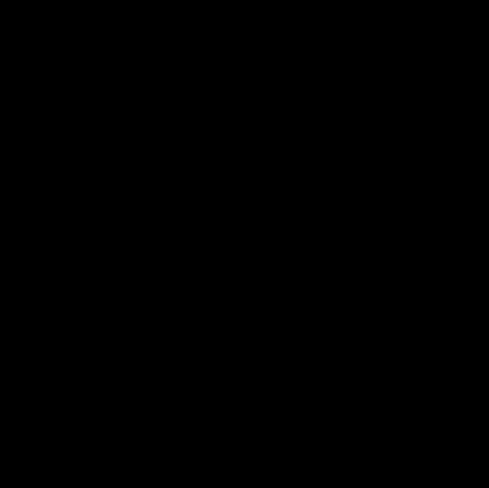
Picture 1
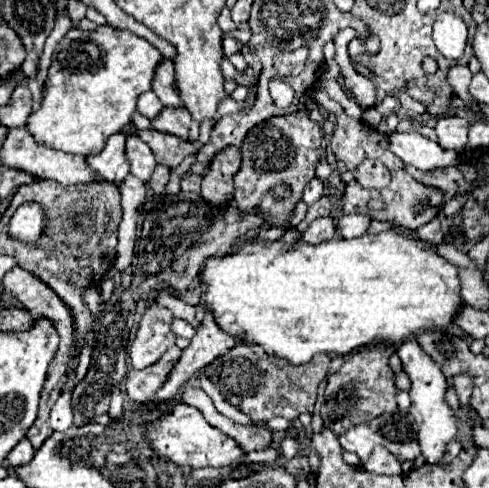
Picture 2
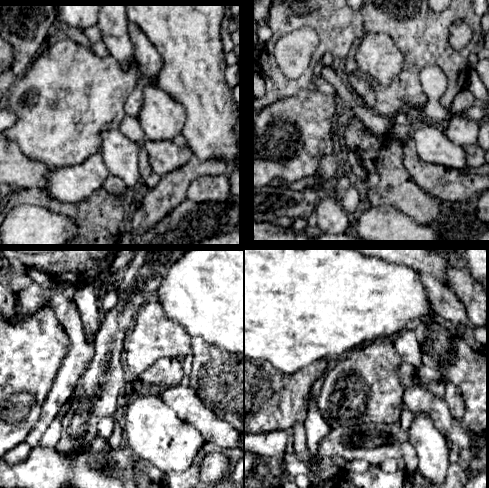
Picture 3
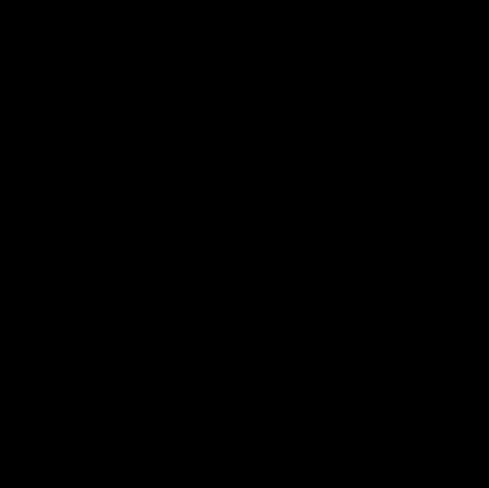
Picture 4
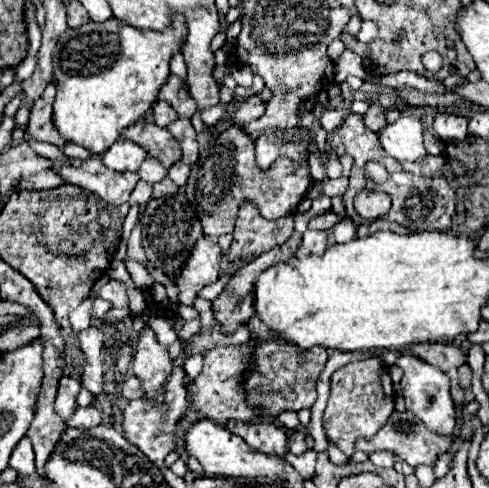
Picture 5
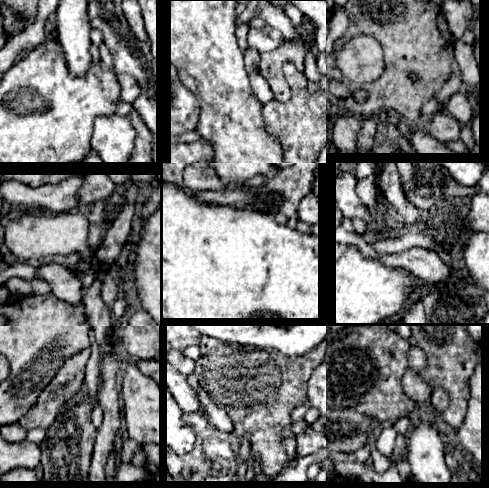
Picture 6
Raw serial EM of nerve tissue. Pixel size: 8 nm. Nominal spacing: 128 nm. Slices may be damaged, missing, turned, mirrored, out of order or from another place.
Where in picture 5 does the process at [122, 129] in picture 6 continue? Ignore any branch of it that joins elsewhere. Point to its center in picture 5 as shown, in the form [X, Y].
[152, 171]

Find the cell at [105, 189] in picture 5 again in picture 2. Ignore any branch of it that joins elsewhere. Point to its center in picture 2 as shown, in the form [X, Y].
[21, 151]

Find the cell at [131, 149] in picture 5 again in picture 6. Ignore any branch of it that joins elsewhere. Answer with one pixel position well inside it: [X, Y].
[64, 197]

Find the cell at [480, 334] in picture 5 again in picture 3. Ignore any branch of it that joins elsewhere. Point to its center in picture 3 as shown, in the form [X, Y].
[445, 303]

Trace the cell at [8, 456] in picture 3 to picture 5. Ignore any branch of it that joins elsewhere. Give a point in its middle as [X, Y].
[23, 459]

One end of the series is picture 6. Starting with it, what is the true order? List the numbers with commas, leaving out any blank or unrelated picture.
6, 3, 2, 5

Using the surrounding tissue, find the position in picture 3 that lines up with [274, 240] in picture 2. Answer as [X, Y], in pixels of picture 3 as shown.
[283, 235]

